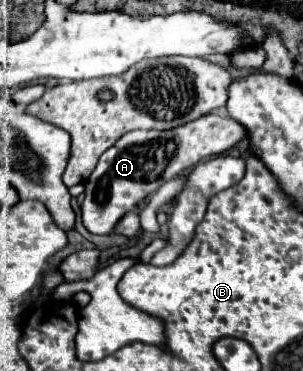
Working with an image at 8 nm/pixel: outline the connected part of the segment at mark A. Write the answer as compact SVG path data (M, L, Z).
M205 114L189 124L183 124L183 126L171 128L171 130L131 130L131 132L127 132L99 158L99 164L93 170L91 180L89 178L85 180L85 200L81 204L83 226L91 234L111 234L115 224L129 210L133 210L145 196L149 196L151 192L161 188L165 182L173 180L185 168L191 168L205 158L217 156L217 154L233 148L237 142L241 142L245 138L247 138L247 130L243 124L239 124L237 120L233 120L229 116L219 116L219 114Z

